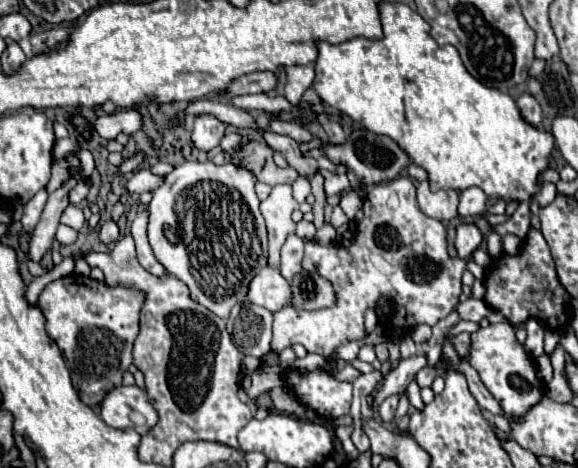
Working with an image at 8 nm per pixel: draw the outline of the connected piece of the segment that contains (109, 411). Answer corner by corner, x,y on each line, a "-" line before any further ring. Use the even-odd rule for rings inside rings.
115,387
101,403
101,419
115,429
123,429
123,427
131,427
131,411
137,411
145,417
145,425
133,425
133,429
137,433
147,433
155,423
157,423
157,413
151,407
151,403
147,401
147,395
143,389
139,387

